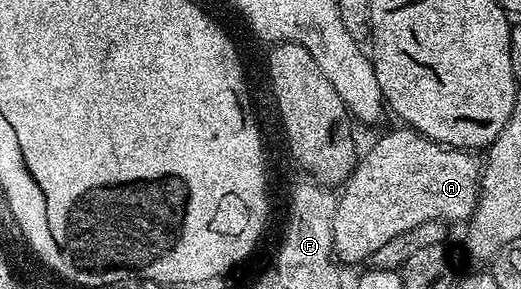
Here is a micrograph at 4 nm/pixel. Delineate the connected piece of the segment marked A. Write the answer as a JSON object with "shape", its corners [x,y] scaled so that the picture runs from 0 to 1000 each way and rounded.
{"shape":[[[762,436],[750,457],[741,457],[710,516],[701,529],[693,529],[691,550],[679,574],[679,595],[664,633],[655,640],[653,675],[649,678],[649,709],[645,713],[645,740],[641,744],[641,765],[637,768],[637,824],[641,827],[641,879],[643,889],[658,917],[664,913],[687,913],[693,907],[708,903],[714,879],[722,879],[722,865],[729,865],[729,851],[737,851],[737,837],[749,834],[752,824],[760,824],[760,810],[775,810],[783,796],[791,796],[798,782],[806,782],[818,768],[829,768],[831,761],[848,768],[866,768],[864,761],[887,761],[887,768],[900,765],[902,744],[910,737],[910,720],[917,709],[917,657],[921,647],[921,554],[916,536],[904,533],[900,522],[885,512],[858,512],[852,498],[841,498],[833,484],[825,484],[814,464],[806,464],[795,443],[783,443],[777,436]]]}

